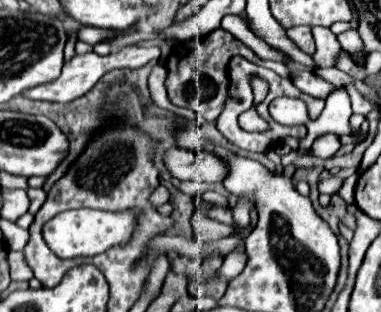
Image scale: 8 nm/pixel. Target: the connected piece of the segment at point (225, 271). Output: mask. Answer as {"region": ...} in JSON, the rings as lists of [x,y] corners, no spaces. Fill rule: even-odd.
{"region":[[[234,251],[224,258],[218,270],[217,277],[230,281],[237,277],[244,269],[248,257],[245,252]]]}

